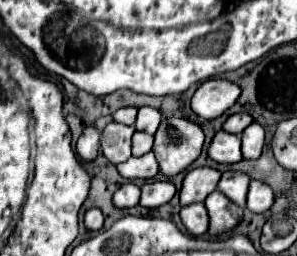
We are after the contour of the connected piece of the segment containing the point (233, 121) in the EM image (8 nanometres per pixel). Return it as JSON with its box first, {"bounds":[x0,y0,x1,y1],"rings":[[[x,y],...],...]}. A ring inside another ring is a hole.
{"bounds":[223,113,253,135],"rings":[[[237,113],[237,115],[231,115],[231,117],[223,123],[223,129],[229,131],[229,133],[241,135],[251,121],[253,121],[253,117],[251,117],[249,113]]]}

